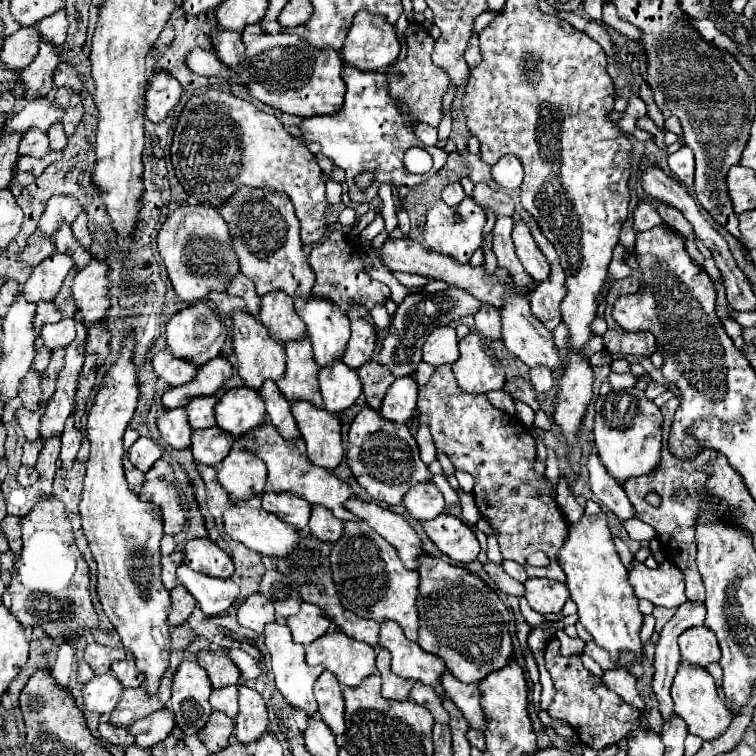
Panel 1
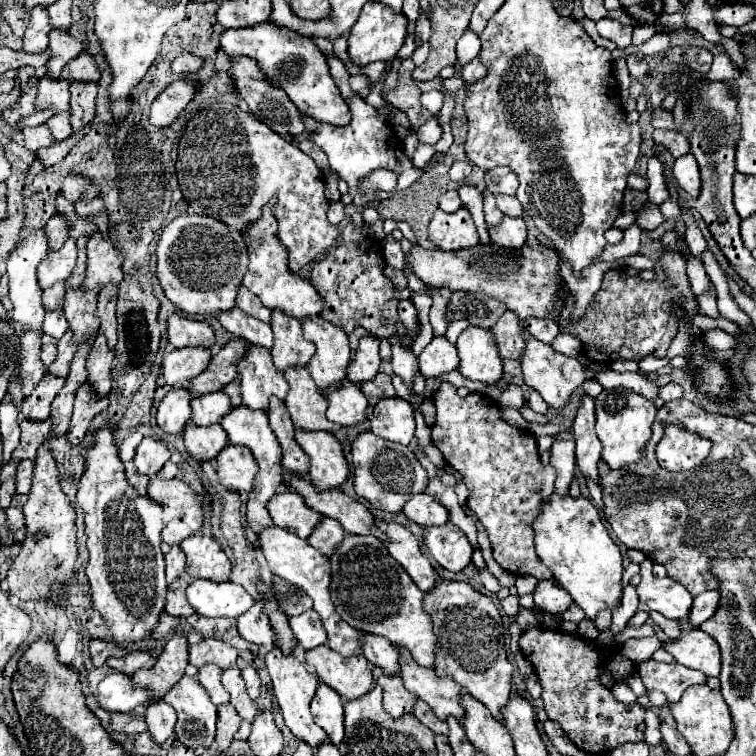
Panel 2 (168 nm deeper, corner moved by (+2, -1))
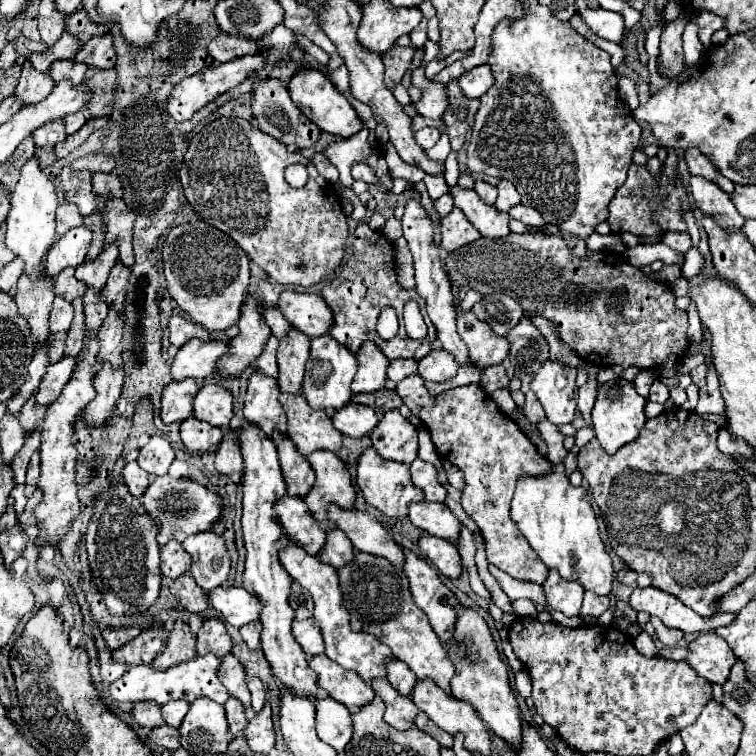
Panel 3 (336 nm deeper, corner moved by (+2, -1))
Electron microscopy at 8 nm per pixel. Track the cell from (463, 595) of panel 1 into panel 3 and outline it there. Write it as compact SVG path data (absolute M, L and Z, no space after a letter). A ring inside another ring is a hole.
M460 604L456 608L456 622L454 622L452 638L444 646L446 646L448 658L452 660L452 664L456 668L456 676L450 682L452 694L460 700L470 702L476 708L476 712L480 714L480 718L488 724L488 728L496 736L504 738L512 746L518 746L520 732L522 732L518 702L510 688L508 668L496 648L496 642L492 638L492 632L490 632L486 620L474 608Z

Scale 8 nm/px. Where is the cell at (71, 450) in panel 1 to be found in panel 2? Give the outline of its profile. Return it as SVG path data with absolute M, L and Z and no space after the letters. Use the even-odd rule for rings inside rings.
M84 382L78 388L76 400L74 400L74 414L72 414L72 422L68 430L70 444L80 444L84 434L88 432L92 418L104 412L106 408L108 408L108 398L98 398L96 390L88 382Z

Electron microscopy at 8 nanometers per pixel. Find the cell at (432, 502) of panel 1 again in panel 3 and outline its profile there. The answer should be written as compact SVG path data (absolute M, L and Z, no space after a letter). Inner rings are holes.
M412 502L412 506L408 506L408 510L410 510L408 518L416 528L420 528L432 536L450 540L450 542L458 542L460 522L446 504Z

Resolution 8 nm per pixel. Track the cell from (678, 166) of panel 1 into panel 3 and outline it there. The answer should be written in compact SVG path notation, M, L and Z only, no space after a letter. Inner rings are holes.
M690 174L688 178L688 188L694 198L696 208L700 208L702 214L710 216L722 216L722 228L726 226L728 230L740 230L742 224L746 222L738 210L734 208L730 196L712 180L706 180L704 176L694 176Z

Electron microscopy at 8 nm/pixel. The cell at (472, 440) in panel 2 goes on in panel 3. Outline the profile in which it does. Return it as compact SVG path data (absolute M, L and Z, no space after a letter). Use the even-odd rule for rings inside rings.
M413 374L398 382L396 392L412 414L430 430L440 458L464 472L466 488L462 492L462 508L482 532L488 562L514 578L542 584L548 576L548 568L520 530L516 530L516 522L510 518L510 500L520 476L546 476L552 472L552 462L538 454L536 446L512 418L506 418L500 410L496 412L494 400L476 384L446 390L438 394L434 402L422 377Z

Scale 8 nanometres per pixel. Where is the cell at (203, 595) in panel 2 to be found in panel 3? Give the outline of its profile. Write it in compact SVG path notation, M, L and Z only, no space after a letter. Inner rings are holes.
M218 586L216 590L210 590L206 596L210 608L220 612L224 620L236 628L256 620L262 608L258 598L254 598L244 588L236 588L236 586Z

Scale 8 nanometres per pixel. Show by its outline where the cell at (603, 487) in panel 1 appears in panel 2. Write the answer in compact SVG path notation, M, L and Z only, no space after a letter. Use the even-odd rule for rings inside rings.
M584 394L576 412L576 420L572 424L574 440L576 440L576 462L584 476L590 476L598 482L598 460L602 444L594 432L596 416L594 416L594 398Z

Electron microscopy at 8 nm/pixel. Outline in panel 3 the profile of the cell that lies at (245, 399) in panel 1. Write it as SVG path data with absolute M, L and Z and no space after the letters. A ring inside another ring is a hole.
M244 422L236 430L238 442L242 446L244 456L244 500L242 500L242 532L246 542L246 570L244 570L244 588L252 592L264 606L260 610L260 622L264 626L262 630L262 650L266 654L266 660L272 666L272 672L276 678L282 680L284 686L296 690L298 694L316 696L316 672L308 668L306 654L302 646L296 642L292 634L292 620L294 610L288 604L290 584L292 578L278 562L278 550L284 548L290 540L284 538L284 532L280 524L276 522L276 514L272 510L272 504L286 494L286 482L280 472L278 464L278 452L272 438L268 438L260 426Z

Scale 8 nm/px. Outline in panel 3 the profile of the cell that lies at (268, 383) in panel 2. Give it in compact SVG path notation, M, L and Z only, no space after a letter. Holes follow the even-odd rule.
M260 368L248 380L248 390L244 398L244 418L258 424L268 436L274 430L286 432L286 414L280 406L280 388L274 378L260 374Z

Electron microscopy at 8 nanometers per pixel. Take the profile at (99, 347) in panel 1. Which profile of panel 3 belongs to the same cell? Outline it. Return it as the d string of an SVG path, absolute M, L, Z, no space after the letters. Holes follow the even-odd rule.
M120 262L114 264L106 286L100 290L104 302L114 308L118 314L124 308L124 294L126 294L126 284L128 284L128 276L130 276L130 268L122 266Z

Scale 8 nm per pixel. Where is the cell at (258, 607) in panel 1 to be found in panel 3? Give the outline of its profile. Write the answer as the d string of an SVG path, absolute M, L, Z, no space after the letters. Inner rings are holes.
M258 620L258 622L250 622L248 626L242 626L242 628L240 628L240 636L244 638L244 642L246 642L252 650L258 650L258 648L260 648L260 632L262 632L260 620Z

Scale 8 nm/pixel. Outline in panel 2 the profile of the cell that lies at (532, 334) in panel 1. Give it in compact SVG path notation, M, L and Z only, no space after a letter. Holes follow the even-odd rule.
M524 330L524 338L528 338L528 352L524 354L524 358L520 360L522 364L522 372L524 372L524 382L534 388L552 408L560 410L568 404L570 400L570 394L588 378L592 378L596 372L602 372L606 370L604 366L598 366L598 364L590 364L590 368L582 368L582 364L576 360L576 358L568 358L560 352L556 352L552 346L536 340L536 338L530 338L532 334L528 334Z

